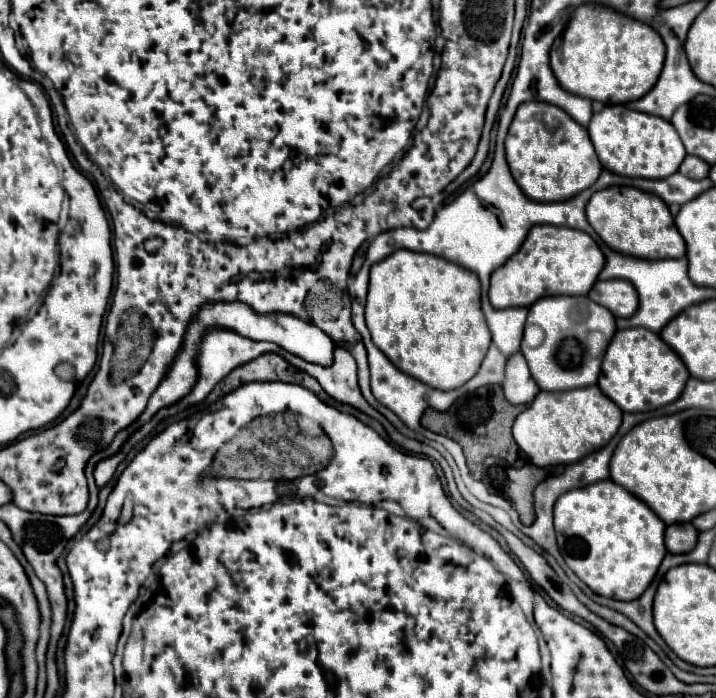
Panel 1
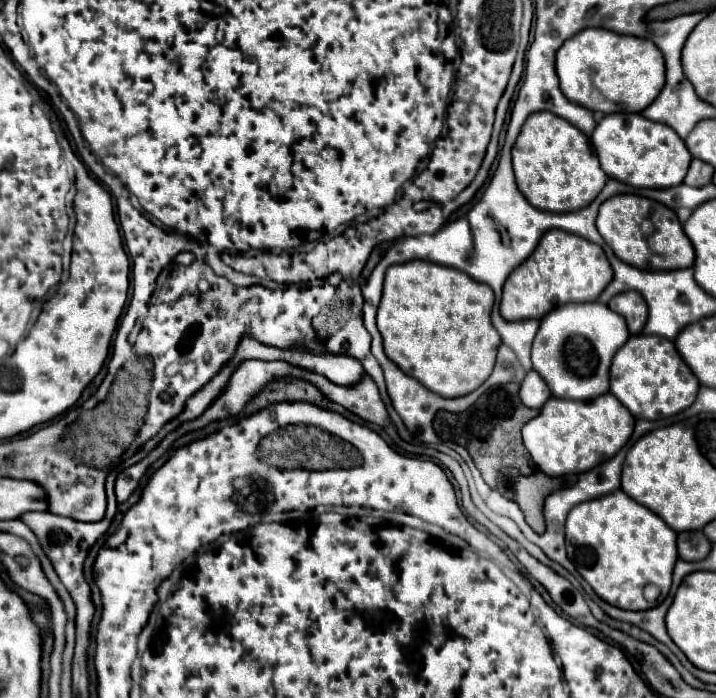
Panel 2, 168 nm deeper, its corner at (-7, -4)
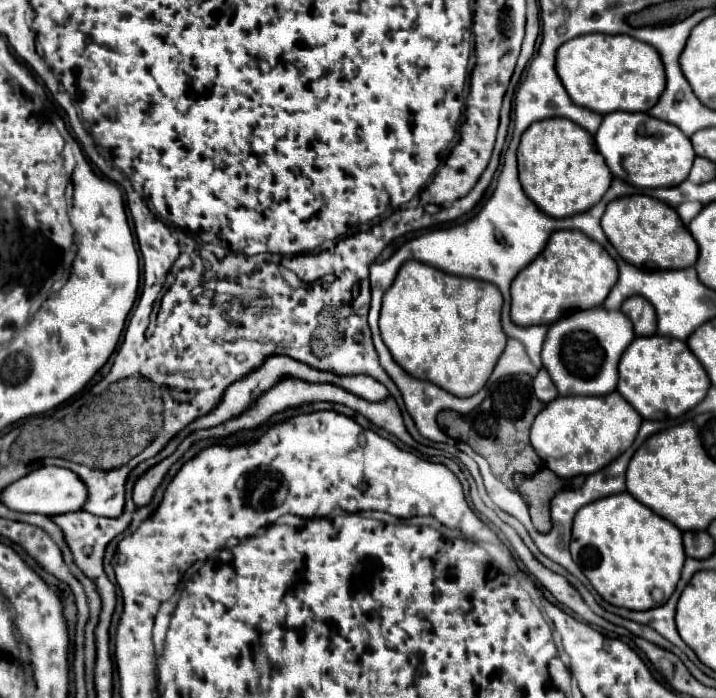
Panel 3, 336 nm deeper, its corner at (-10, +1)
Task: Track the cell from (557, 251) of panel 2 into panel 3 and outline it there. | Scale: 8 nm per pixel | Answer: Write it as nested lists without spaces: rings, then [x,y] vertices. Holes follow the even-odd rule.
[[[557,230],[545,250],[511,282],[511,320],[517,326],[551,324],[565,314],[603,304],[617,282],[617,264],[603,246],[577,230]]]

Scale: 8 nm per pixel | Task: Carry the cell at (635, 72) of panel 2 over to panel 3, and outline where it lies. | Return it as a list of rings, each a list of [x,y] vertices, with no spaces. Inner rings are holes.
[[[585,34],[565,42],[557,50],[557,74],[575,104],[599,114],[609,114],[615,110],[649,112],[655,106],[661,92],[665,90],[665,68],[657,50],[645,42],[639,42],[623,34]]]

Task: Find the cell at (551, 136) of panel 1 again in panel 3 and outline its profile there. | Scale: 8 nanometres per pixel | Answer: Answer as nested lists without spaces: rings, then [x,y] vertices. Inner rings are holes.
[[[545,118],[531,124],[521,136],[517,162],[525,194],[553,218],[567,218],[595,206],[613,180],[603,156],[595,150],[593,136],[567,118]]]

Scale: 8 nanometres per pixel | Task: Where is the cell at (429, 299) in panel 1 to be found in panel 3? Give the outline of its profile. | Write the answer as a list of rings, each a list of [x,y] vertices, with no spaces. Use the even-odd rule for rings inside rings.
[[[409,260],[399,268],[393,286],[383,296],[379,316],[381,338],[393,360],[405,372],[411,372],[419,380],[429,380],[453,396],[471,396],[485,386],[497,364],[497,358],[505,348],[507,336],[501,328],[501,306],[503,296],[491,282],[453,276],[429,264]]]

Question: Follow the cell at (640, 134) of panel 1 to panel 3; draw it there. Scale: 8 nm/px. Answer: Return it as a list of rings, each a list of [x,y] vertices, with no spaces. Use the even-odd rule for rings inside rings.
[[[611,112],[603,116],[595,142],[611,174],[639,188],[667,188],[681,184],[687,180],[695,158],[689,138],[675,124],[645,112]]]

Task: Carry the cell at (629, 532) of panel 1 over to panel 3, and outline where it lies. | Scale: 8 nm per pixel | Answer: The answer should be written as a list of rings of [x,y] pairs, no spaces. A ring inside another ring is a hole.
[[[627,492],[595,500],[575,514],[571,556],[581,566],[583,574],[589,578],[589,582],[601,594],[603,600],[629,610],[651,610],[663,606],[663,602],[667,602],[673,594],[685,562],[681,530],[665,518],[653,514],[647,506],[631,498]]]

